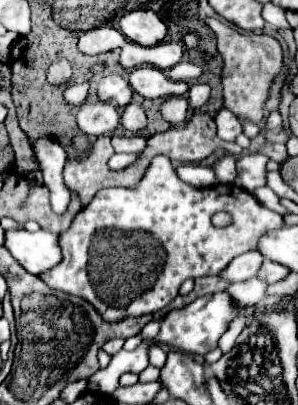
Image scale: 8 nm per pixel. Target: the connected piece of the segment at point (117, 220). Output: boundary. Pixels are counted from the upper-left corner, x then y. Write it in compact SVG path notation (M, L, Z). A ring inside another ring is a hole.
M158 154L152 158L138 186L100 190L92 198L92 202L74 216L70 228L58 236L62 262L46 270L46 274L42 274L42 282L46 282L50 288L88 300L108 322L116 322L126 316L152 314L162 310L176 298L178 288L184 280L222 272L232 258L254 250L260 236L280 226L282 216L262 206L246 190L234 184L216 184L210 188L188 186L178 180L170 158ZM216 212L226 212L232 216L228 228L216 228L212 224L212 216Z

